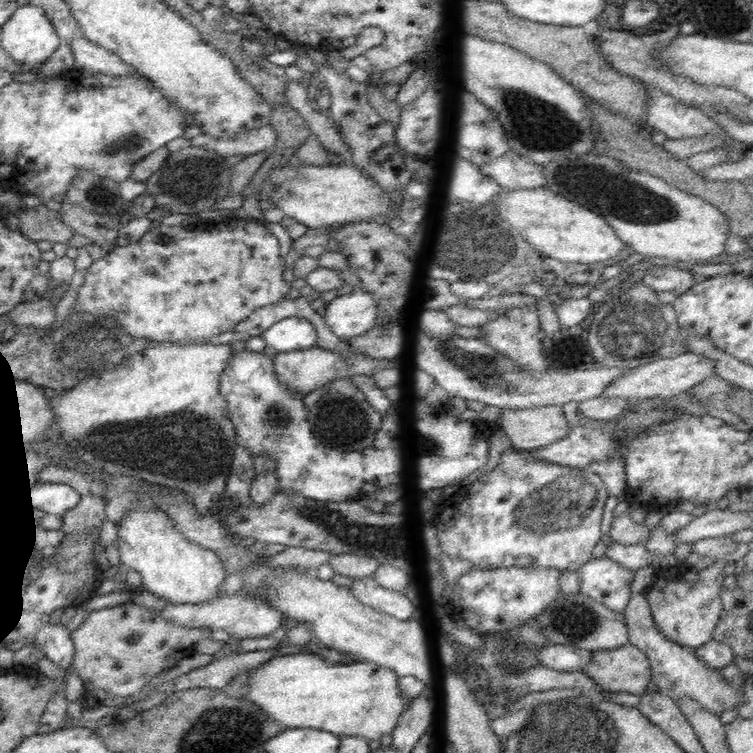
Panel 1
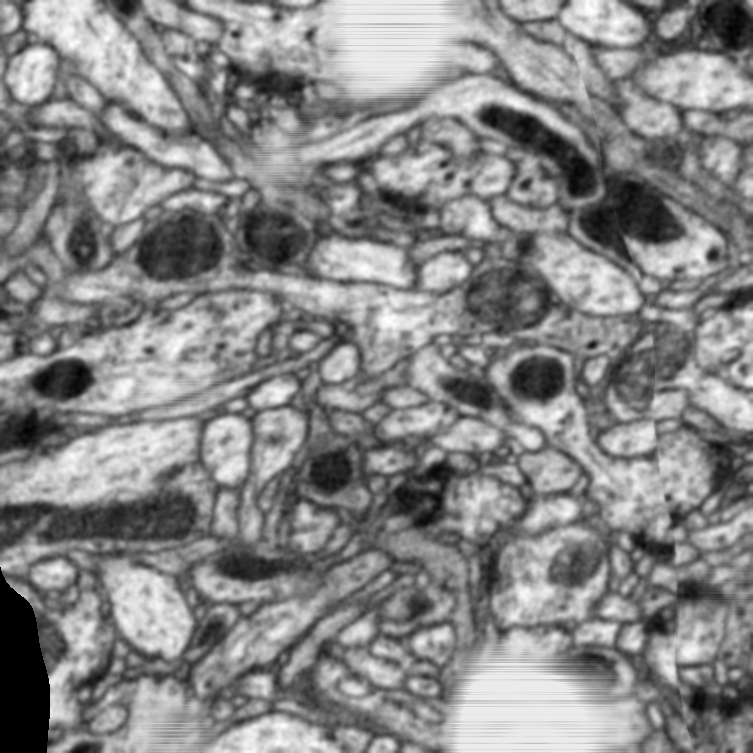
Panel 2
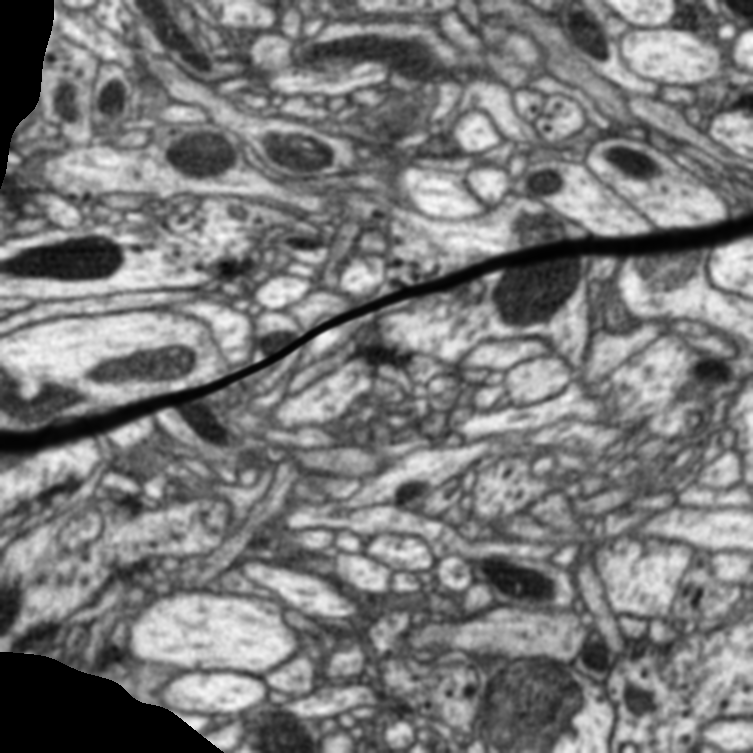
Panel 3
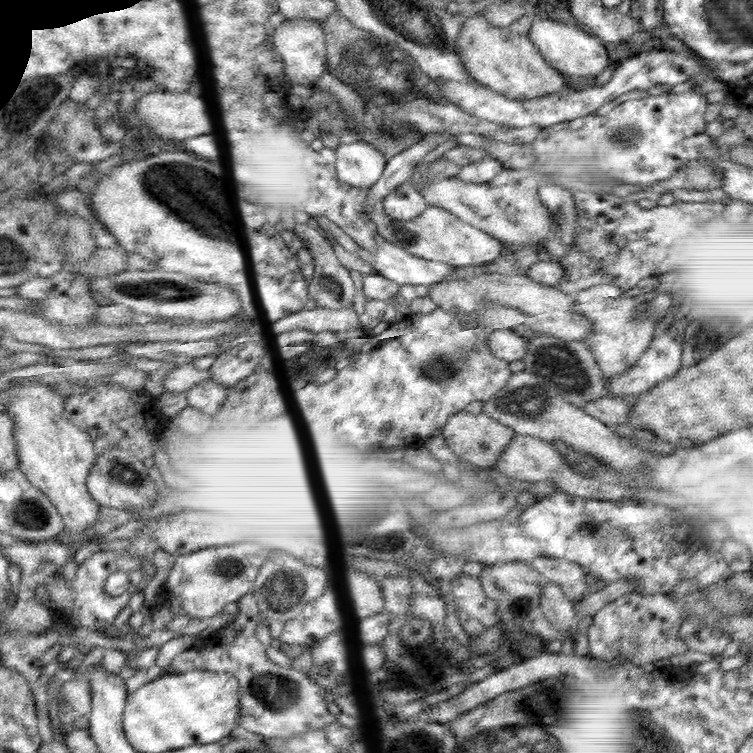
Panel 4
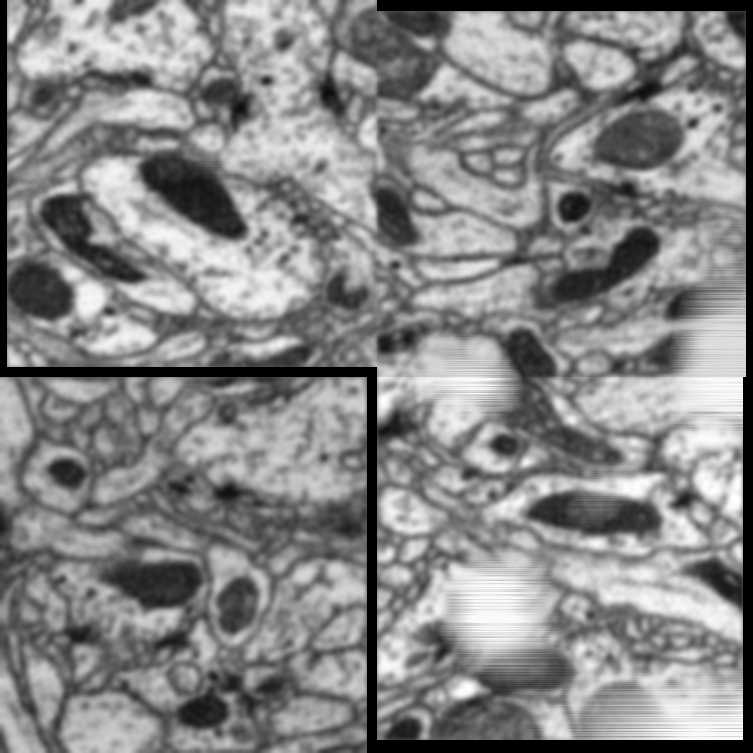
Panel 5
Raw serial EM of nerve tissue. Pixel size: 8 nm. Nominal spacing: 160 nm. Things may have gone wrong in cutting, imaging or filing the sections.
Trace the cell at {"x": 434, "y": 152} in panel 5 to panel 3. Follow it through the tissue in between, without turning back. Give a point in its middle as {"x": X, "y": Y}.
{"x": 670, "y": 197}

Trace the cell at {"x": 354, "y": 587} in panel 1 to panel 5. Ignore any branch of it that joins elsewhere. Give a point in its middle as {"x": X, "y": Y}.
{"x": 345, "y": 630}

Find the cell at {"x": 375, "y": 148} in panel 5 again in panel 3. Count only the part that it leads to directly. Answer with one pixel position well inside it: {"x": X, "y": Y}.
{"x": 473, "y": 132}

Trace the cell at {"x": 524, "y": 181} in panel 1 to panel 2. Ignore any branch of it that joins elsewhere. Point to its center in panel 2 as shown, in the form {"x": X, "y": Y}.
{"x": 552, "y": 220}

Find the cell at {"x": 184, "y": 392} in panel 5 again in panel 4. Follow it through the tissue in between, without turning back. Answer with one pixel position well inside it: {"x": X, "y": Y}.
{"x": 257, "y": 397}

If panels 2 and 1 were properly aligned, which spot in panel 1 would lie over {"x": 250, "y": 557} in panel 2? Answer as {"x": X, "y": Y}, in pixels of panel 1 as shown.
{"x": 268, "y": 497}

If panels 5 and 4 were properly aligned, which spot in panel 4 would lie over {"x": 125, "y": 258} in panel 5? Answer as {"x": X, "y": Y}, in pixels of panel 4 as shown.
{"x": 120, "y": 272}

